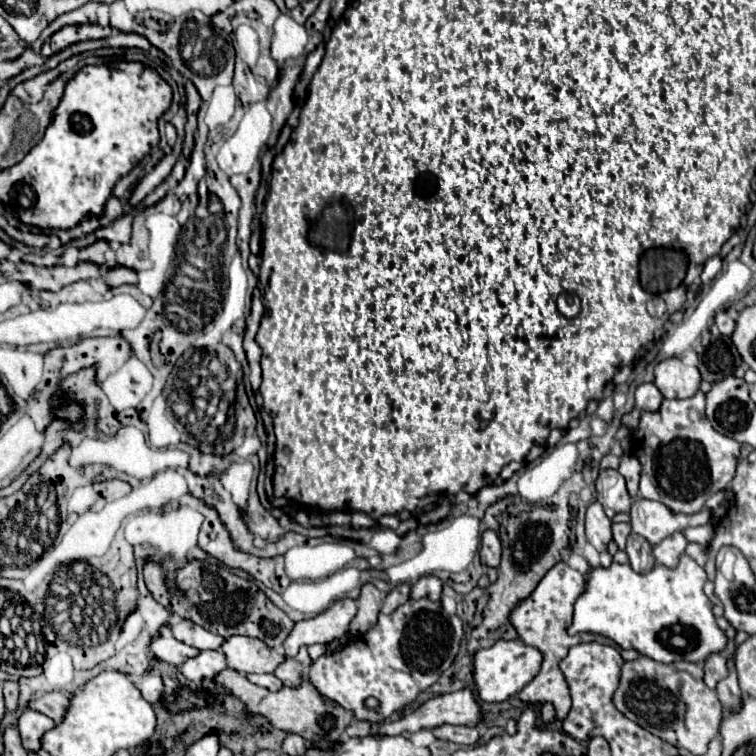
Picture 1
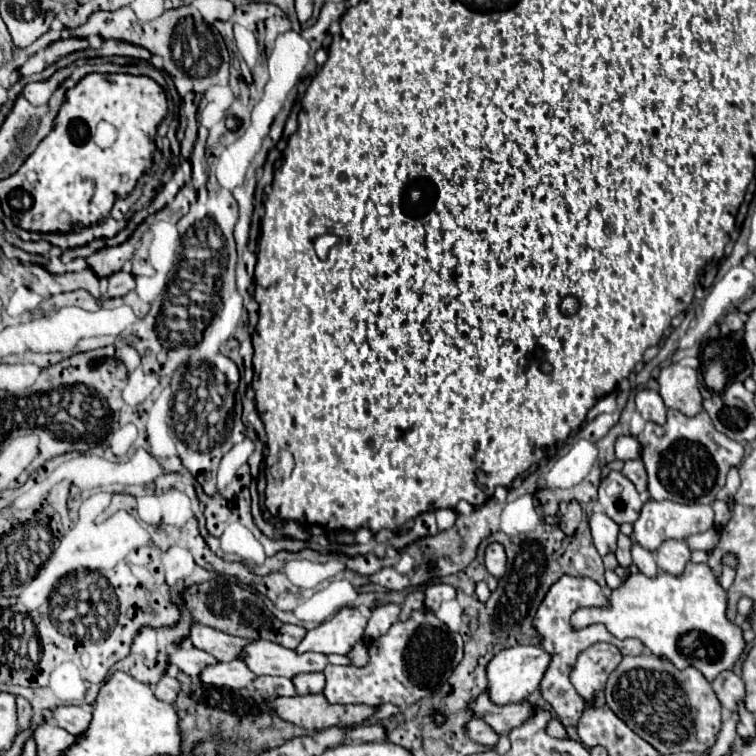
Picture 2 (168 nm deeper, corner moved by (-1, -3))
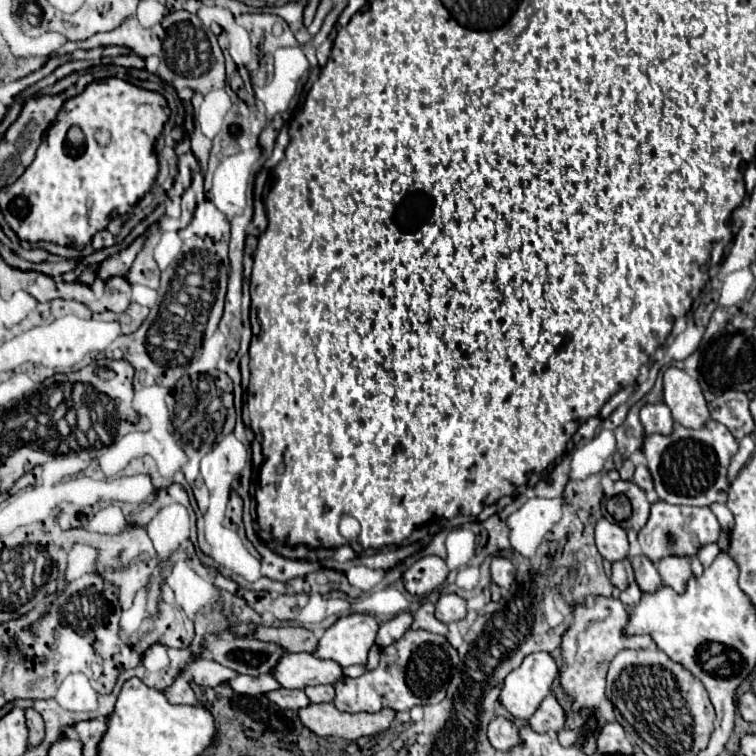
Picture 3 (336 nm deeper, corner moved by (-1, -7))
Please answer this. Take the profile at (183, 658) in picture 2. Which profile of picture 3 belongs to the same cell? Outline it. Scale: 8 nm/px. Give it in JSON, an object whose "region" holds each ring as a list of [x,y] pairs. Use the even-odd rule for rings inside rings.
{"region":[[[196,657],[192,663],[188,663],[188,671],[192,675],[192,681],[202,685],[202,687],[216,687],[216,685],[222,685],[226,683],[228,679],[236,677],[238,673],[234,673],[232,669],[216,663],[216,661],[210,661],[210,659],[204,659],[204,657]]]}

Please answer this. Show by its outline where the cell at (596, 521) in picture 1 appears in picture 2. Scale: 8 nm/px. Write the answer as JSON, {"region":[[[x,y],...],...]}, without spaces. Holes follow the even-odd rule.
{"region":[[[594,513],[590,519],[590,529],[592,529],[594,545],[600,555],[616,551],[616,537],[620,529],[606,513]]]}

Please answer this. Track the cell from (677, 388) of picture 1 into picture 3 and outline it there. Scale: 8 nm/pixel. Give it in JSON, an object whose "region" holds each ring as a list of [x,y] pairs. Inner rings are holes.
{"region":[[[668,367],[664,371],[664,403],[670,407],[674,421],[684,427],[698,429],[710,419],[698,381],[684,369]]]}

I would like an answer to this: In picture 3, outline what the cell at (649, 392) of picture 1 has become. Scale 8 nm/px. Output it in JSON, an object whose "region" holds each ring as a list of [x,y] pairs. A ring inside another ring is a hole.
{"region":[[[660,401],[660,403],[646,403],[640,409],[640,421],[646,429],[648,435],[652,433],[660,433],[660,435],[668,435],[672,433],[672,415],[670,409]]]}

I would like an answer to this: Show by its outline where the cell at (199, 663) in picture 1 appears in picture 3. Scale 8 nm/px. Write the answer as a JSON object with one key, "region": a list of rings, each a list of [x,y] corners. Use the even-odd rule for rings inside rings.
{"region":[[[236,675],[234,679],[226,681],[226,685],[242,695],[264,695],[264,693],[280,687],[280,683],[272,675],[258,675],[258,677]]]}

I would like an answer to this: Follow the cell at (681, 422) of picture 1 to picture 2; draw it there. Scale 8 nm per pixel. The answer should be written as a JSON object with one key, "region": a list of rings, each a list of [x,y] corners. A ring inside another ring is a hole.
{"region":[[[668,409],[668,421],[666,425],[656,425],[656,423],[646,423],[646,429],[638,435],[638,441],[642,445],[642,461],[648,471],[648,491],[650,497],[656,501],[676,501],[676,503],[712,503],[716,499],[716,493],[724,487],[726,473],[732,465],[740,465],[744,447],[716,431],[712,425],[712,419],[706,415],[706,411],[686,417],[680,411]]]}

